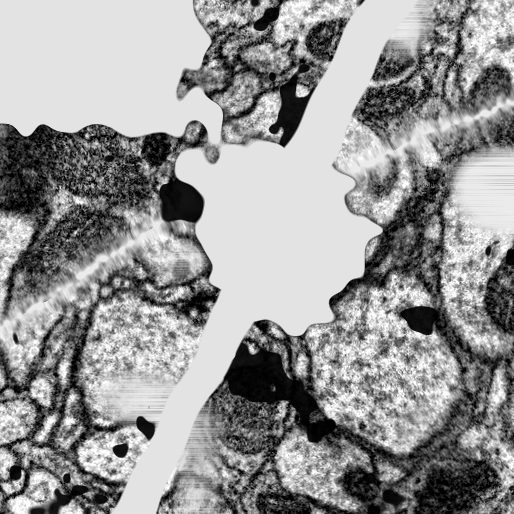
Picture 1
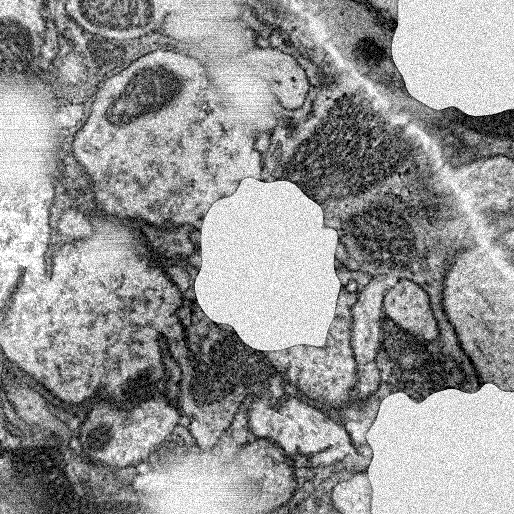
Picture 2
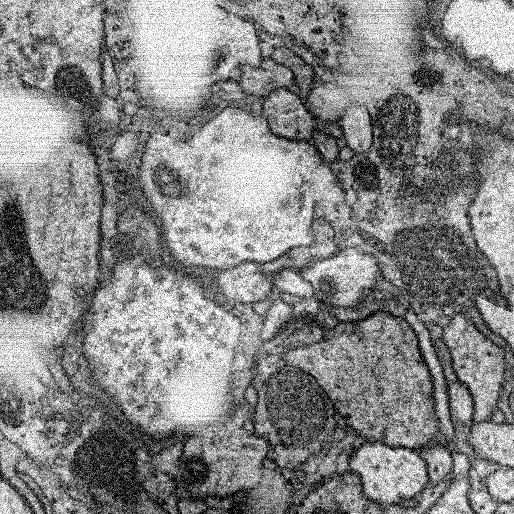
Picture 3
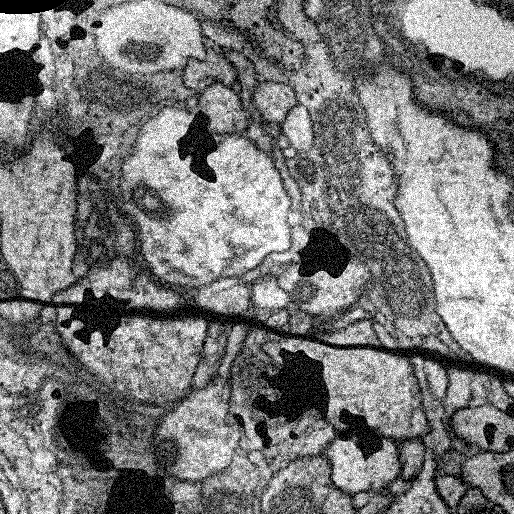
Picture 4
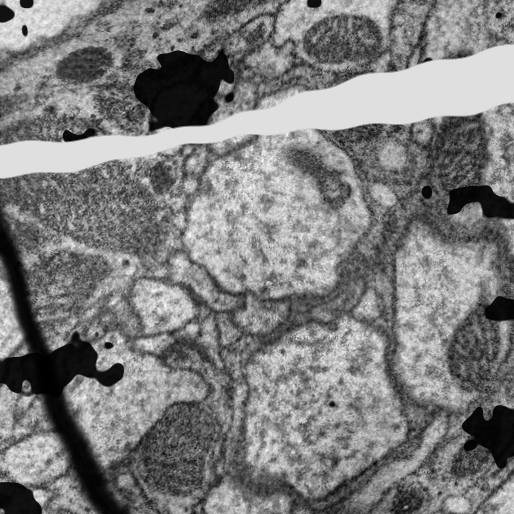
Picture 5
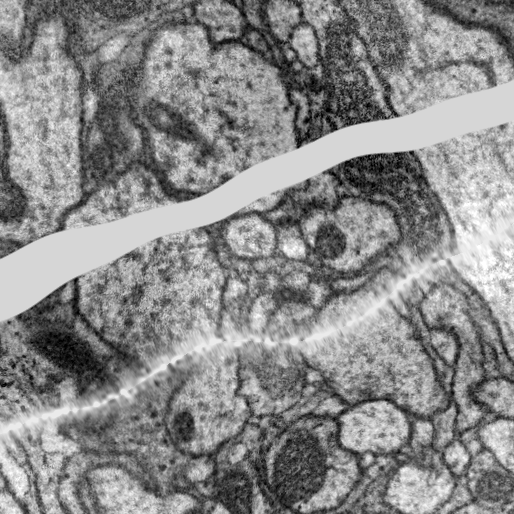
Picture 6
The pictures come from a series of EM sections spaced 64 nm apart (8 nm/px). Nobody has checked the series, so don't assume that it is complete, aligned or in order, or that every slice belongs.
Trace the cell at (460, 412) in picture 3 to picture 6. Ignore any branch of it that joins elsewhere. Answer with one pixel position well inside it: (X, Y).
(444, 344)

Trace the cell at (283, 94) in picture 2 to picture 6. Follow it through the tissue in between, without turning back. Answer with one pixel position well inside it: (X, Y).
(302, 40)

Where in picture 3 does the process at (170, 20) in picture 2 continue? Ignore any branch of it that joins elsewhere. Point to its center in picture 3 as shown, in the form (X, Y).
(258, 81)

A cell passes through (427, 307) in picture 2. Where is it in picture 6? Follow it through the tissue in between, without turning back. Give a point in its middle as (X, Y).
(445, 308)

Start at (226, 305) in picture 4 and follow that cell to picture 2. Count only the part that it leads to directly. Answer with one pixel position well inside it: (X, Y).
(175, 244)

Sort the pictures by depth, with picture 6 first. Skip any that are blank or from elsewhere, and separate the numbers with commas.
6, 4, 3, 1, 5, 2

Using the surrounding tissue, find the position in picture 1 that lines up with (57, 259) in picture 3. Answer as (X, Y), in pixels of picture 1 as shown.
(475, 256)

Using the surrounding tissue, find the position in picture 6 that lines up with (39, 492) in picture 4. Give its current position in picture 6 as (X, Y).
(47, 473)

